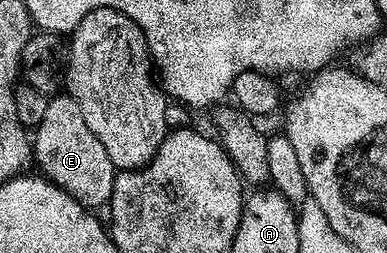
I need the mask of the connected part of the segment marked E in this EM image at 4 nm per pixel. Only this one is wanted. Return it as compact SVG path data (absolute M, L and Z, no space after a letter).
M56 95L49 100L42 123L35 127L32 151L35 164L40 164L39 172L62 187L62 191L78 199L78 203L96 211L99 210L99 205L107 206L111 202L117 167L110 163L106 147L98 143L98 135L94 135L90 127L86 127L82 107L78 107L72 96Z

